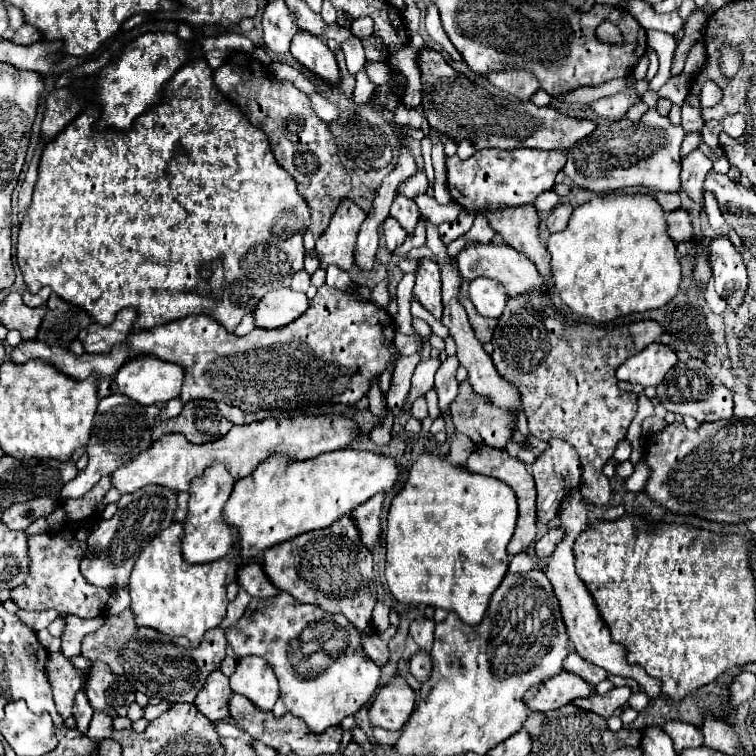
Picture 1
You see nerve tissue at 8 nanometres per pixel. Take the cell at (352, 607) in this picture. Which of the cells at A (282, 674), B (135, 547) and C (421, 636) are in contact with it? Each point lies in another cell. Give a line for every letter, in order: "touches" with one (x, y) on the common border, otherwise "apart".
A: touches (323, 610)
B: apart
C: apart

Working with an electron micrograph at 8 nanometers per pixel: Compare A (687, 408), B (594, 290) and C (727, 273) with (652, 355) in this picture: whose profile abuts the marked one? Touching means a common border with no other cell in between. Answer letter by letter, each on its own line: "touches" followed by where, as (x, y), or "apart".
A: touches (665, 374)
B: apart
C: apart

